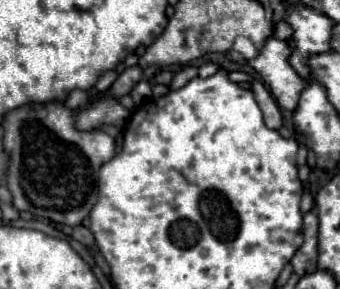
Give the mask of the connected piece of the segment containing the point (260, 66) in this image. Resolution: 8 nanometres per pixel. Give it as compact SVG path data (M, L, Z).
M268 38L260 54L250 62L252 68L264 78L264 84L270 88L278 106L284 110L296 110L300 92L306 88L308 80L300 78L288 62L292 48L284 40Z

